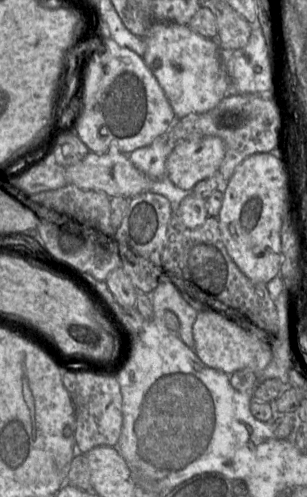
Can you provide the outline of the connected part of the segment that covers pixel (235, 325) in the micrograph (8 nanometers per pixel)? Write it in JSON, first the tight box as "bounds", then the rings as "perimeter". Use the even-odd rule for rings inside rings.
{"bounds":[193,311,272,375],"perimeter":[[[218,311],[199,312],[193,325],[194,351],[209,368],[231,375],[236,371],[260,374],[272,358],[271,337],[245,318],[232,318]]]}

